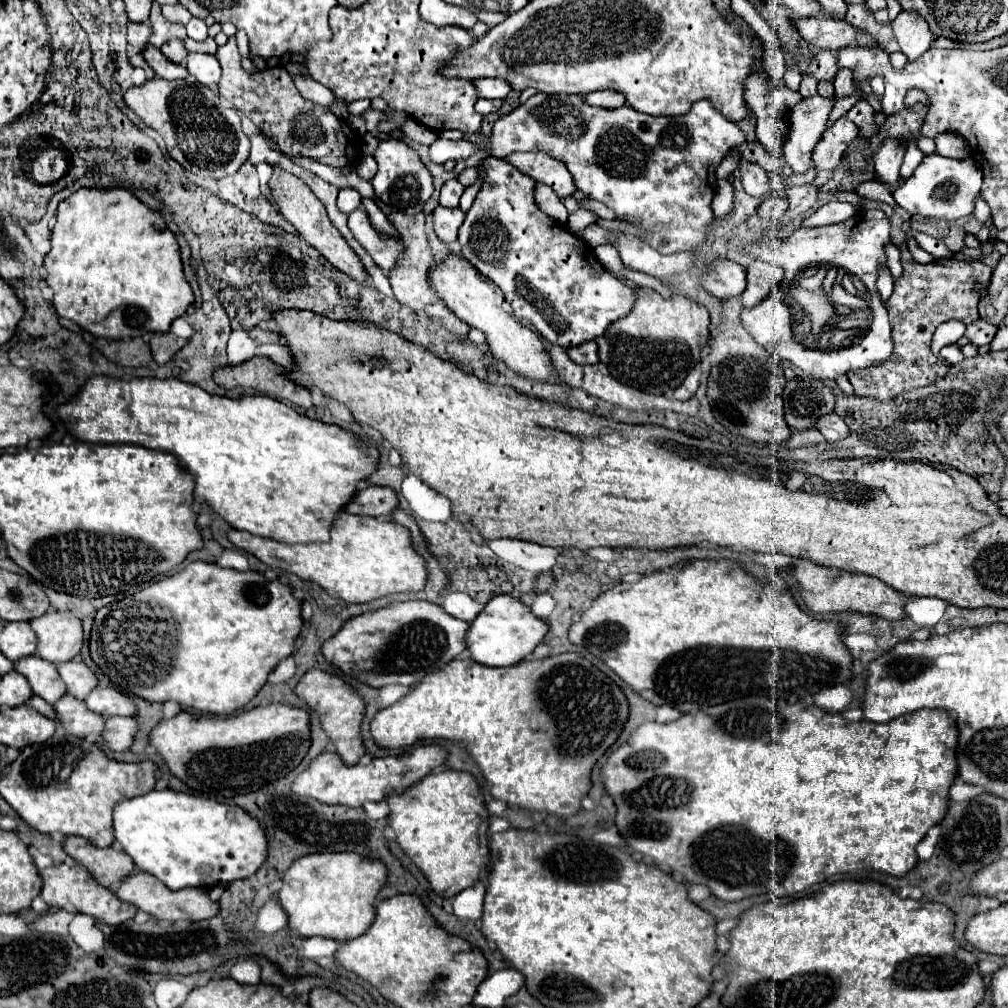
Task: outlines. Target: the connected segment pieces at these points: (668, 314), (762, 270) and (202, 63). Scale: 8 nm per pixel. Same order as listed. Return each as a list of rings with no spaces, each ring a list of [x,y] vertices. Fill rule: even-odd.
[[[651,288],[637,290],[635,294],[637,294],[637,302],[633,310],[625,318],[619,318],[617,322],[613,322],[605,336],[599,336],[595,340],[599,346],[599,358],[609,368],[609,374],[615,380],[637,390],[647,390],[649,394],[667,396],[671,390],[675,390],[683,382],[683,378],[701,360],[701,350],[709,342],[709,314],[703,306],[677,294],[673,298],[661,298]]]
[[[755,260],[747,266],[747,290],[741,294],[741,304],[743,308],[753,308],[759,302],[763,302],[763,298],[767,298],[771,294],[771,290],[781,284],[781,280],[785,278],[785,270],[763,262],[763,260]]]
[[[189,52],[187,54],[187,70],[205,86],[217,84],[221,78],[221,68],[215,56],[211,54],[199,54],[199,52]]]

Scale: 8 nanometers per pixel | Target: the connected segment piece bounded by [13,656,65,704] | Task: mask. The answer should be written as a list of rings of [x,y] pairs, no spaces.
[[[25,656],[15,660],[15,670],[27,678],[33,694],[41,696],[45,702],[55,704],[65,694],[65,684],[57,674],[57,666],[41,660],[37,656]]]

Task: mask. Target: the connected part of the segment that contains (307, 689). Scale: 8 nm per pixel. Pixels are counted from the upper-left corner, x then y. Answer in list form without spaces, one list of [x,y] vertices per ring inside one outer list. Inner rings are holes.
[[[309,670],[307,674],[301,676],[301,680],[295,686],[295,696],[305,702],[307,710],[317,714],[321,720],[321,728],[323,732],[329,736],[329,740],[333,742],[335,754],[345,762],[345,764],[357,764],[359,758],[365,754],[361,736],[359,736],[359,724],[363,718],[363,710],[365,704],[363,700],[351,690],[351,686],[347,686],[341,678],[325,674],[321,670]]]

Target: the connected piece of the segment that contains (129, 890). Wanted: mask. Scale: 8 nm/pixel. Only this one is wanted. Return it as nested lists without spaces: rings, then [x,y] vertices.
[[[135,872],[129,874],[121,886],[115,892],[123,902],[133,904],[135,908],[151,914],[155,920],[167,920],[167,922],[179,922],[179,920],[191,920],[191,922],[199,922],[199,920],[207,920],[213,918],[219,910],[217,902],[209,900],[207,890],[205,888],[185,888],[179,892],[171,892],[167,886],[163,886],[157,878],[153,878],[151,874],[145,872]]]

